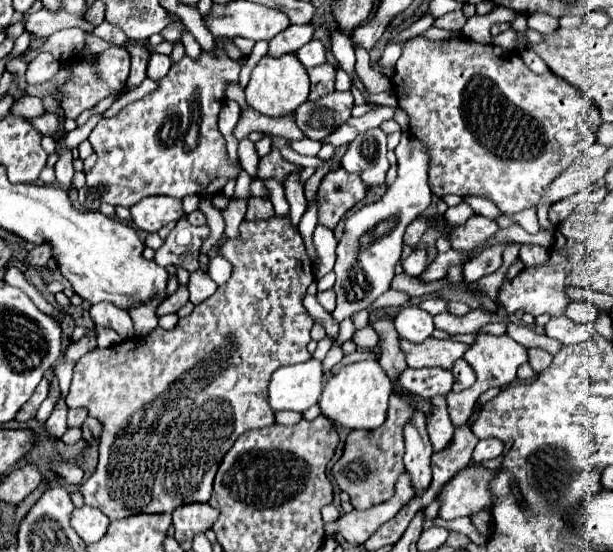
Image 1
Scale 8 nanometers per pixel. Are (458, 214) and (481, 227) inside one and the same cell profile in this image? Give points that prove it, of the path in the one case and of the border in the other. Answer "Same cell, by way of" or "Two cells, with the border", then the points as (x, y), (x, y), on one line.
Two cells, with the border (447, 228), (457, 227), (466, 224), (467, 220), (470, 219), (470, 217), (476, 215)

